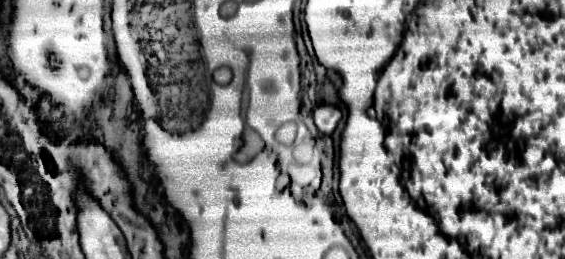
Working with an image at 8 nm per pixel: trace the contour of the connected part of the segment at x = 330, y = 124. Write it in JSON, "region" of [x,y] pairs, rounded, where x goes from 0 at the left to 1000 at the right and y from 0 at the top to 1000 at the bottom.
{"region":[[[565,398],[554,429],[558,452],[558,483],[568,514],[586,521],[596,490],[596,475],[604,467],[604,421],[596,405],[582,405],[582,398]]]}

